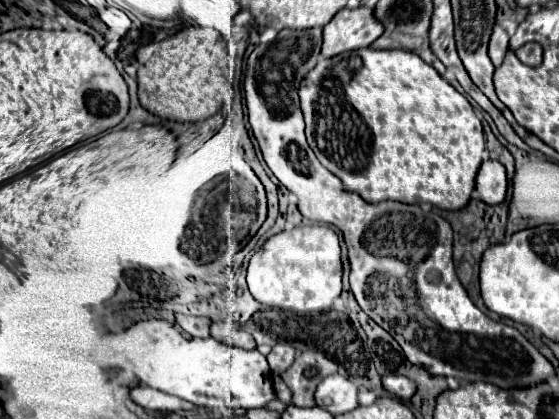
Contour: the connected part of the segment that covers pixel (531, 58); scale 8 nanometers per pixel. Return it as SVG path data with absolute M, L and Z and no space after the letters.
M527 43L515 51L520 61L529 66L539 66L543 59L543 48L538 43Z

